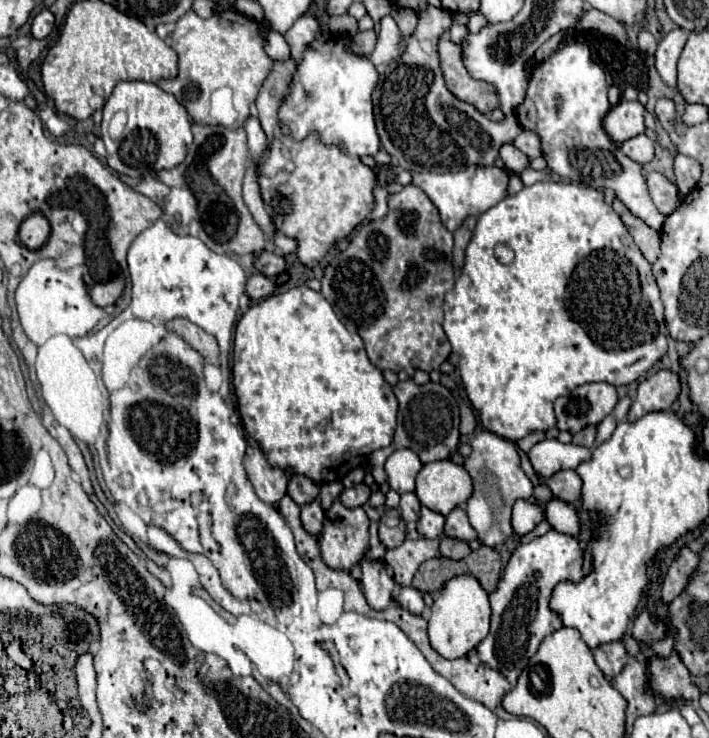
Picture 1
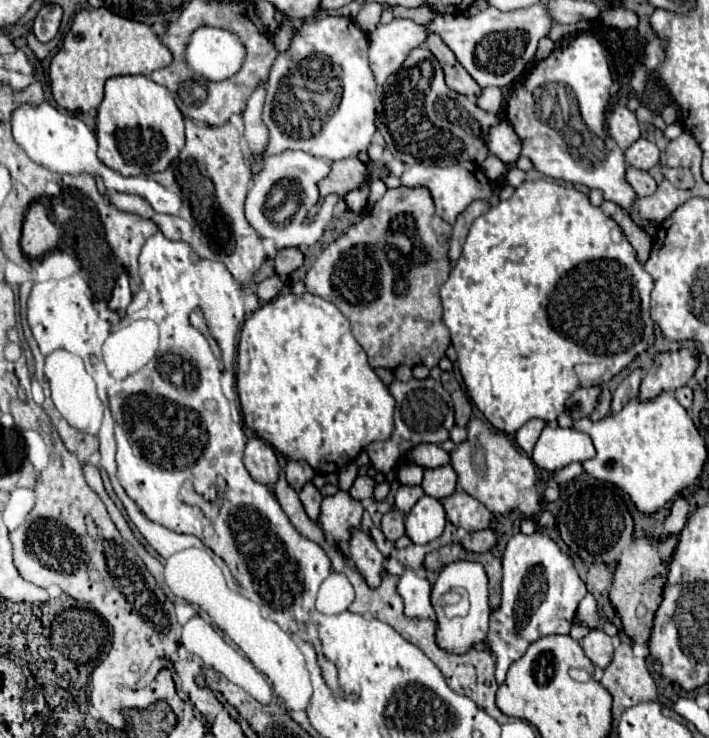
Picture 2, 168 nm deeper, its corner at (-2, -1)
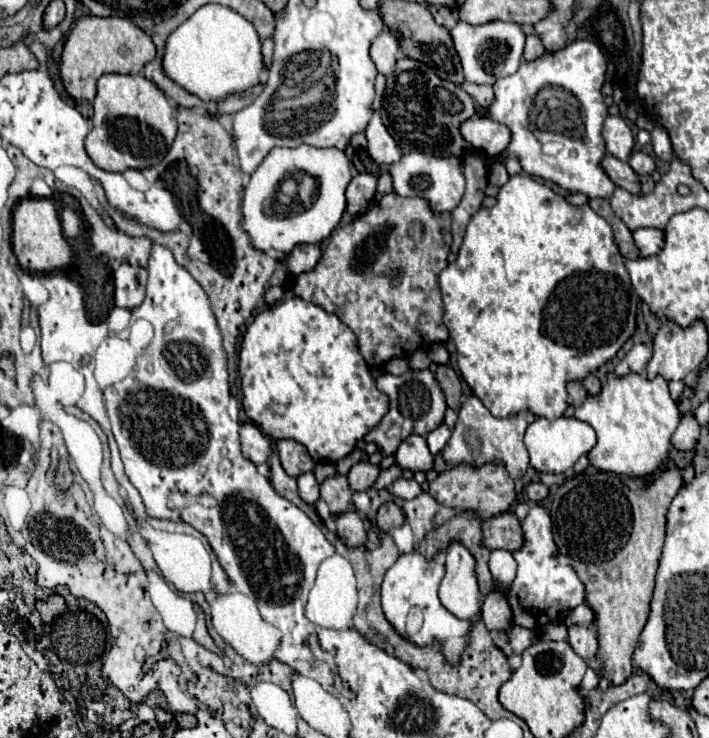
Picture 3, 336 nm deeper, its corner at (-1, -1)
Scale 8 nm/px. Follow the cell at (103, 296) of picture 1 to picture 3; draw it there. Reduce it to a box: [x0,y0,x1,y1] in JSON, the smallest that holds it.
[114,263,148,309]

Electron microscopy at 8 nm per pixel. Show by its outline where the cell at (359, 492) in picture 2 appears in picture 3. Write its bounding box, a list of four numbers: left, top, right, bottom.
[348,461,380,491]

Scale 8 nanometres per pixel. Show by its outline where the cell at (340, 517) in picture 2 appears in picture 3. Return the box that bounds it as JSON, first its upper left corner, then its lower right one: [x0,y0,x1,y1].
[320,475,352,513]

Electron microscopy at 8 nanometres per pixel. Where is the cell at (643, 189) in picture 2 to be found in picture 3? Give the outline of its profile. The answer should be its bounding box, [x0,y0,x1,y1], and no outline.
[600,155,640,195]

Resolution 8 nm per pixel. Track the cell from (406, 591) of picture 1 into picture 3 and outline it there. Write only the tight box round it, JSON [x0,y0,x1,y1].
[382,551,482,663]

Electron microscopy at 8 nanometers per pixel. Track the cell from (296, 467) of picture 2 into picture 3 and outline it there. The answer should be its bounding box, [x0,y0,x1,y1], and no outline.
[276,439,314,477]

